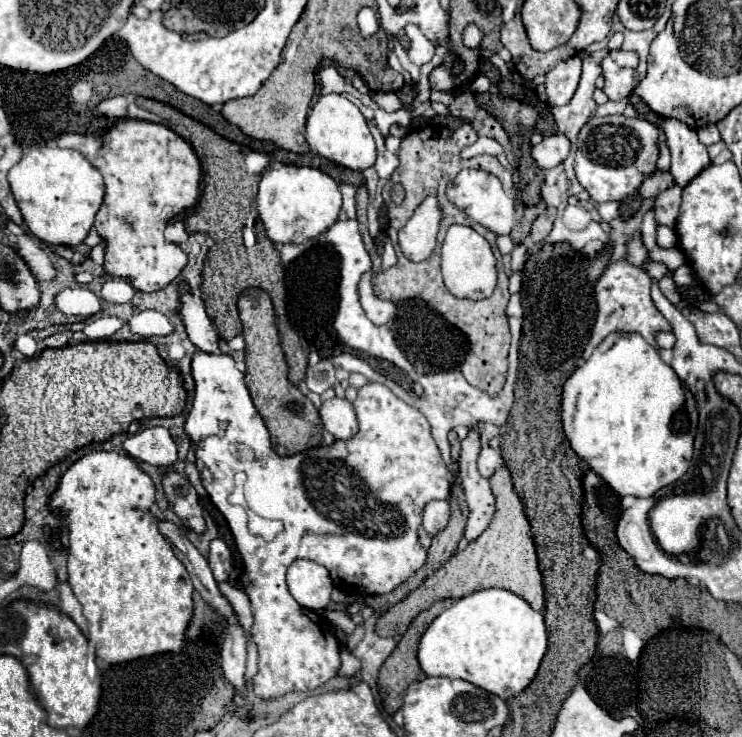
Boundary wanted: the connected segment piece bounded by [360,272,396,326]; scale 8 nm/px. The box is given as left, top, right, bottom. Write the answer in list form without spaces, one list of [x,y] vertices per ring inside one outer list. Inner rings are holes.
[[[368,272],[362,276],[360,282],[360,300],[362,300],[362,308],[366,312],[366,316],[376,324],[376,326],[384,326],[384,324],[392,324],[396,318],[396,304],[388,302],[388,300],[380,300],[372,294],[372,274]]]

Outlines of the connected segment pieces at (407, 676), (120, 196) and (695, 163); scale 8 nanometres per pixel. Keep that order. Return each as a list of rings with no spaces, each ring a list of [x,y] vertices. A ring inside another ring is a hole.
[[[440,600],[440,602],[434,602],[428,610],[420,612],[414,622],[410,624],[410,628],[404,632],[402,640],[398,642],[398,646],[394,648],[394,652],[388,656],[388,660],[384,662],[384,666],[380,668],[380,676],[378,676],[378,688],[380,688],[380,698],[382,698],[382,706],[388,714],[394,714],[400,706],[402,706],[402,696],[406,692],[406,688],[412,684],[412,682],[418,682],[424,678],[424,672],[416,660],[416,650],[418,650],[418,642],[422,638],[422,632],[426,630],[426,626],[448,606],[452,606],[454,600]]]
[[[124,118],[118,120],[112,128],[100,132],[96,136],[82,136],[82,134],[66,134],[58,138],[60,148],[72,148],[86,156],[86,160],[102,174],[104,178],[104,202],[96,214],[94,226],[98,228],[100,236],[108,242],[106,246],[106,260],[104,270],[112,276],[124,276],[132,282],[132,286],[140,292],[158,292],[166,284],[170,284],[186,266],[186,254],[174,246],[166,244],[164,230],[176,214],[186,210],[188,206],[194,206],[200,196],[200,162],[192,146],[180,138],[176,132],[162,124],[154,122],[142,122]]]
[[[666,118],[662,130],[666,134],[666,142],[672,154],[670,174],[674,182],[684,188],[696,174],[700,174],[710,164],[706,146],[700,144],[696,130],[684,126],[684,122],[676,118]]]

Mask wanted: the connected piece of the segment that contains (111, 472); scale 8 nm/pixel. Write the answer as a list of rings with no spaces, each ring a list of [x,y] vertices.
[[[90,452],[84,458],[80,458],[74,466],[70,466],[66,470],[66,474],[60,480],[60,486],[56,488],[56,492],[50,498],[50,506],[58,506],[64,508],[64,518],[66,518],[66,530],[68,530],[68,584],[74,592],[74,596],[78,598],[78,602],[84,608],[84,616],[88,620],[90,626],[90,642],[96,648],[96,656],[100,660],[104,660],[106,664],[120,664],[120,662],[130,662],[136,658],[146,658],[146,656],[154,656],[160,652],[178,652],[184,648],[184,634],[188,628],[188,622],[192,618],[192,580],[184,568],[184,564],[176,558],[176,554],[172,552],[170,544],[166,542],[166,538],[160,534],[158,530],[158,520],[156,516],[150,512],[150,508],[154,506],[154,484],[152,480],[136,466],[136,462],[128,456],[128,454],[118,454],[118,452]]]

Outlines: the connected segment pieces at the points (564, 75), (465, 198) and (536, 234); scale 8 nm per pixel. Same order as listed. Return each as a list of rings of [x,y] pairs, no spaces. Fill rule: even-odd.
[[[572,56],[570,60],[558,62],[548,74],[546,74],[546,94],[550,106],[564,106],[572,100],[578,80],[582,72],[582,58]]]
[[[462,170],[448,186],[446,186],[446,196],[448,200],[464,210],[468,214],[468,218],[472,218],[474,222],[478,222],[480,226],[492,230],[494,234],[510,234],[510,230],[516,226],[516,218],[514,218],[514,198],[510,198],[500,180],[494,174],[488,174],[484,170]]]
[[[548,208],[544,214],[540,214],[540,216],[536,218],[536,222],[532,224],[532,232],[530,232],[530,238],[532,238],[534,242],[544,242],[544,238],[546,238],[548,232],[552,230],[554,216],[556,216],[556,210],[554,210],[554,208]]]

